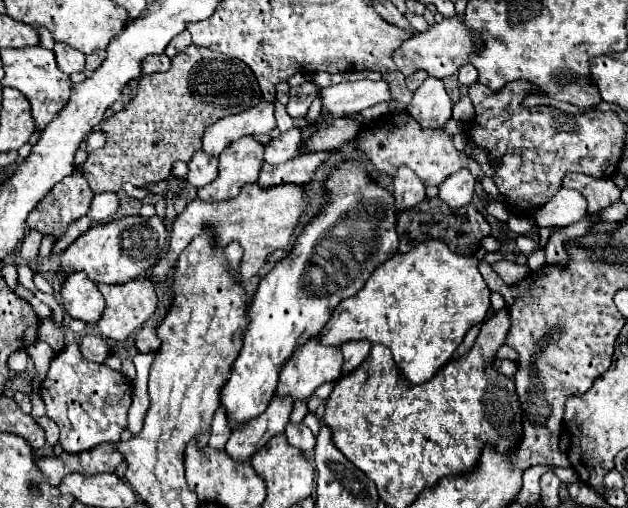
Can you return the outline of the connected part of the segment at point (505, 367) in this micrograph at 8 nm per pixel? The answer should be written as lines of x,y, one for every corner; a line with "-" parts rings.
495,356
495,358
493,358
493,368
499,370
503,376
513,378
513,376
515,376
515,368
517,368
517,362
515,362
515,360
499,360
499,358

